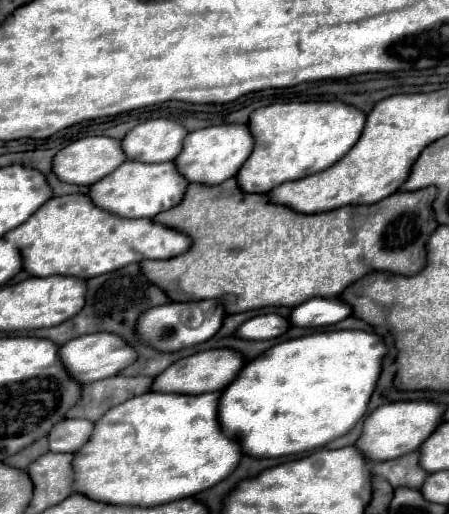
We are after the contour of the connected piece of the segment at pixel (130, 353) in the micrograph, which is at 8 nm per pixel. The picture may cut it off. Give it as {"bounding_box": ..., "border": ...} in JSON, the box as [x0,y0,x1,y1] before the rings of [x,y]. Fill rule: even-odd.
{"bounding_box":[59,333,137,385],"border":[[[113,333],[83,335],[83,337],[71,339],[59,347],[59,361],[61,361],[63,369],[67,371],[67,375],[71,375],[71,379],[75,379],[81,385],[117,375],[121,369],[131,365],[135,361],[135,357],[137,357],[135,349],[129,347],[119,335],[113,335]]]}

